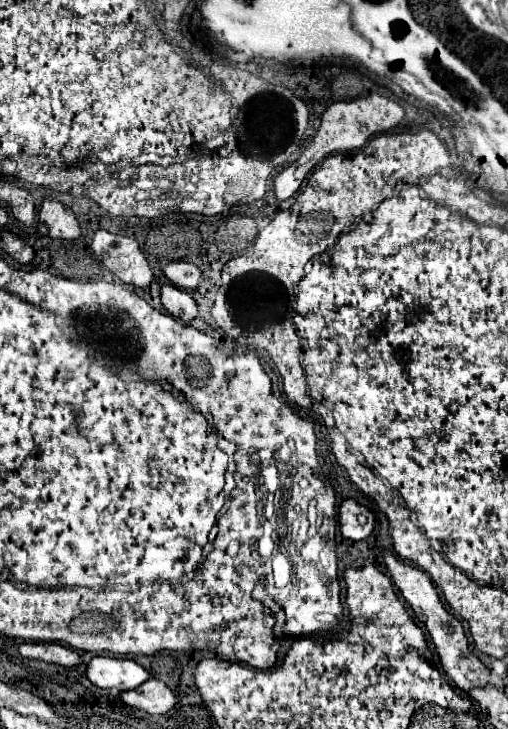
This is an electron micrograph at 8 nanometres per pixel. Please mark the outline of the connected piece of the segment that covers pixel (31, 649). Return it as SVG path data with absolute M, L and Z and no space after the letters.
M22 643L20 655L28 659L40 659L40 661L64 665L64 667L76 667L82 663L78 651L58 643Z

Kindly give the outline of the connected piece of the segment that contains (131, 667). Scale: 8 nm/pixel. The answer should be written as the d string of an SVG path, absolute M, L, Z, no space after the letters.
M94 657L88 665L88 679L102 689L128 691L150 679L150 673L132 659Z

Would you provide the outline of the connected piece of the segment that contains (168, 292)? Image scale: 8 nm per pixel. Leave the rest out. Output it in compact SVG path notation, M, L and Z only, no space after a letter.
M162 285L160 299L162 299L164 309L172 313L176 319L180 319L182 323L190 323L198 313L196 301L192 299L192 295L174 285Z

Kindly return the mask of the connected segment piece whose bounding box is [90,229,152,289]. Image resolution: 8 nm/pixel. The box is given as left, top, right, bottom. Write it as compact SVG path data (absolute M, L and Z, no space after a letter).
M98 229L92 239L92 251L102 259L106 269L116 275L120 281L136 285L136 287L148 287L152 281L152 271L142 255L138 243L132 237L114 235L106 229Z

